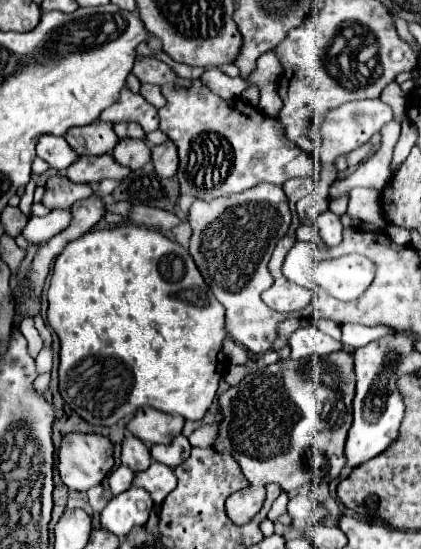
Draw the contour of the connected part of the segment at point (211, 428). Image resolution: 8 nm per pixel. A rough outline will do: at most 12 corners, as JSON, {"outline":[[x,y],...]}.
{"outline":[[218,423],[198,427],[188,439],[192,447],[210,447]]}

